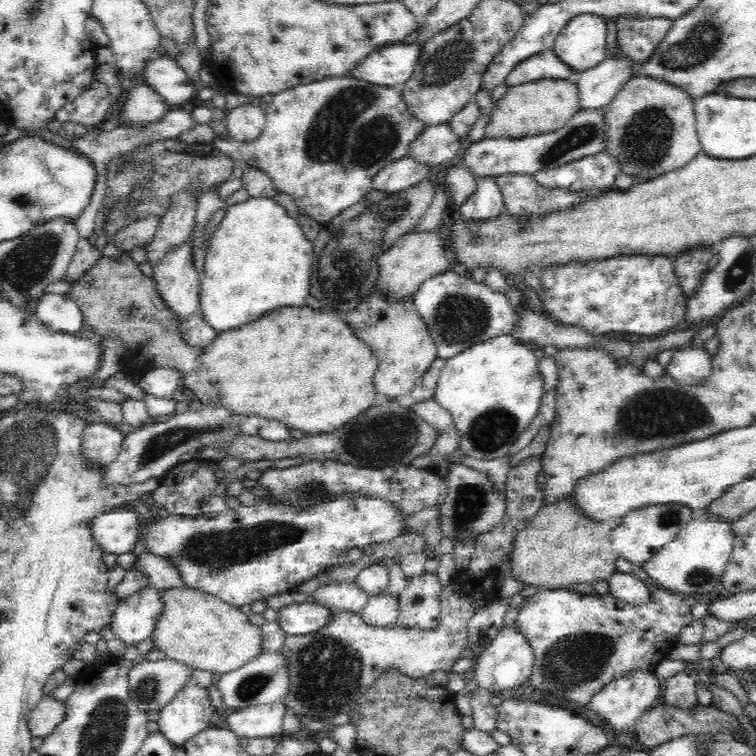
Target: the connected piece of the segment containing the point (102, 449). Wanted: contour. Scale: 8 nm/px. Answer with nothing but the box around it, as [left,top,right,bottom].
[83,419,124,466]

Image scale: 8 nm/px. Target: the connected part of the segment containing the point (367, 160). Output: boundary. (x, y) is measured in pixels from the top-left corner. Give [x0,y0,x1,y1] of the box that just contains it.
[213,76,427,225]

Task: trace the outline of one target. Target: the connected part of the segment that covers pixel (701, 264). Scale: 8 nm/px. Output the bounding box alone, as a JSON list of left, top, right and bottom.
[673,247,715,299]

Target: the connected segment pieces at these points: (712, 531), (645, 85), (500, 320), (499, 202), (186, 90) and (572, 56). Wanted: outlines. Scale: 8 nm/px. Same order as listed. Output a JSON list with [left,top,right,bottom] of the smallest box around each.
[[641,510,735,594],[604,76,702,178],[413,272,519,360],[460,177,505,224],[143,55,194,106],[552,13,606,74]]

